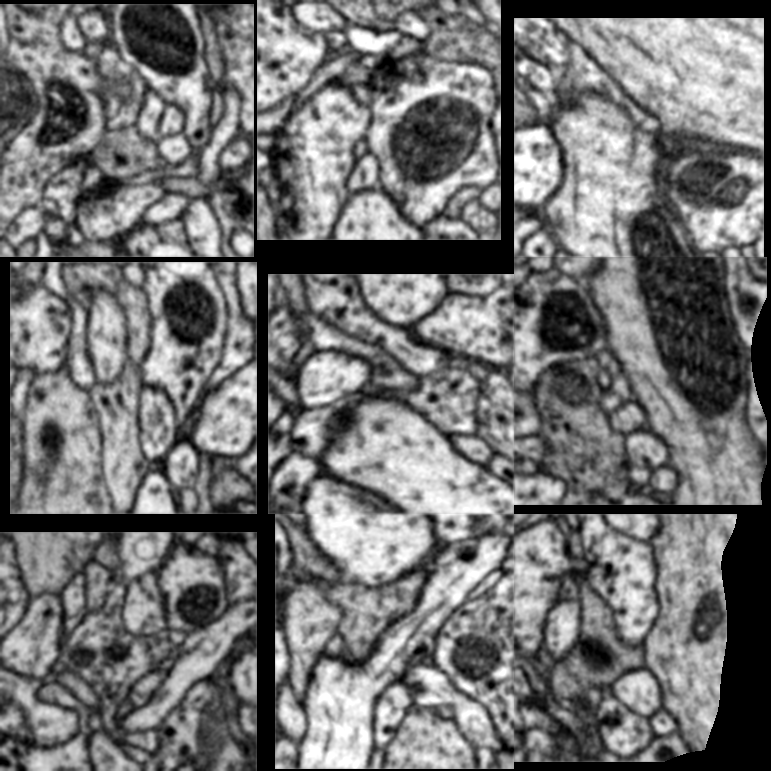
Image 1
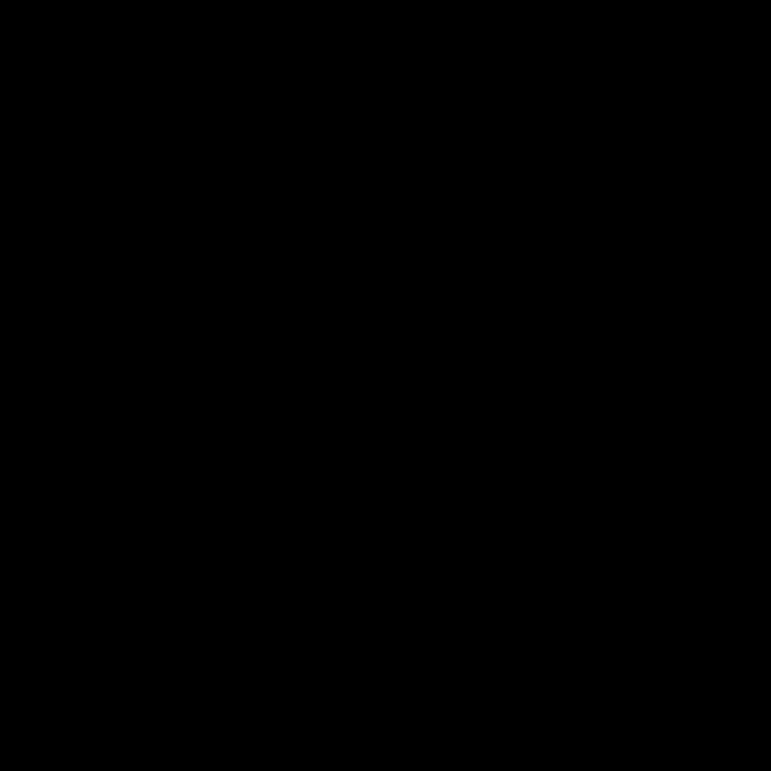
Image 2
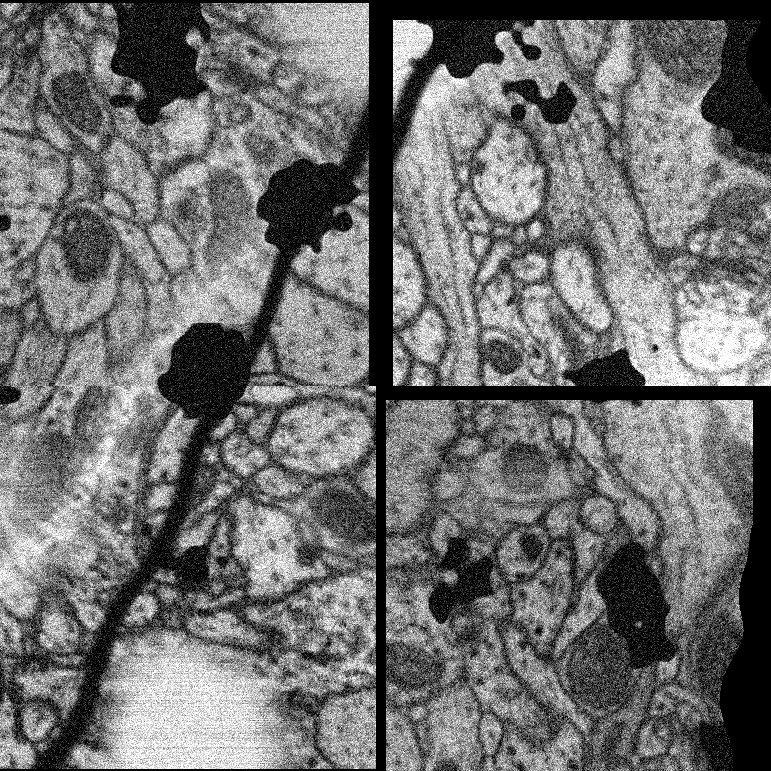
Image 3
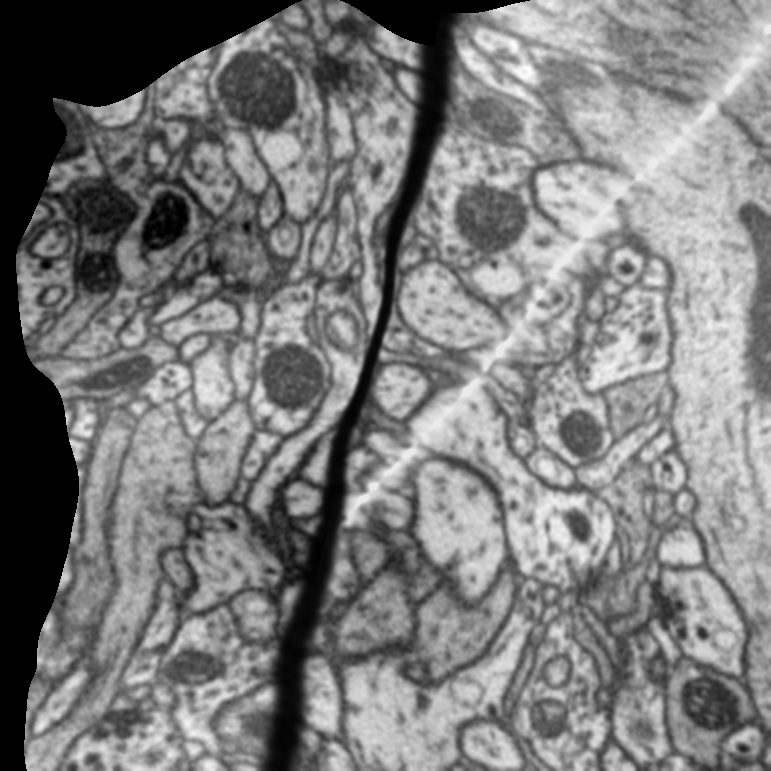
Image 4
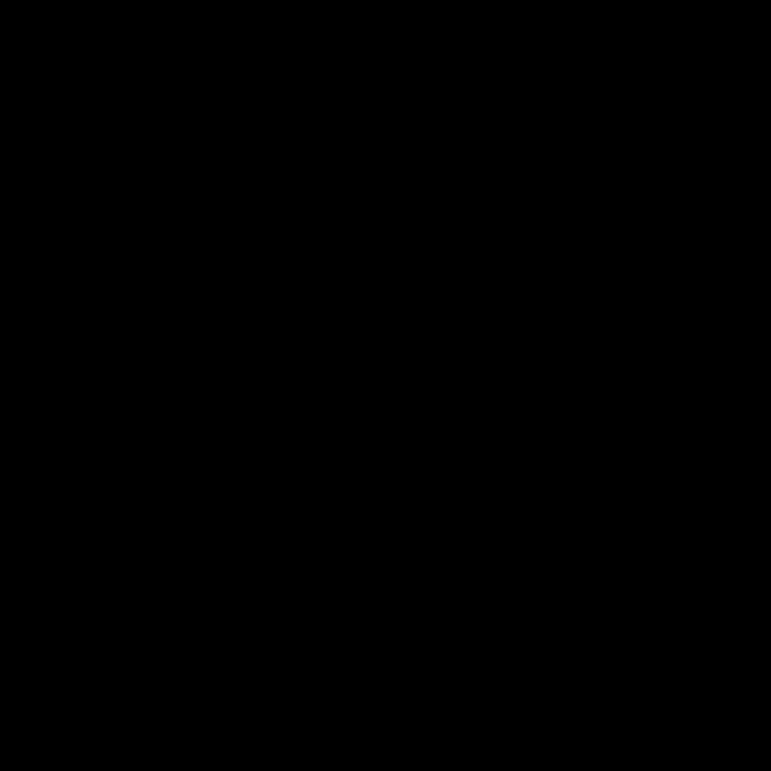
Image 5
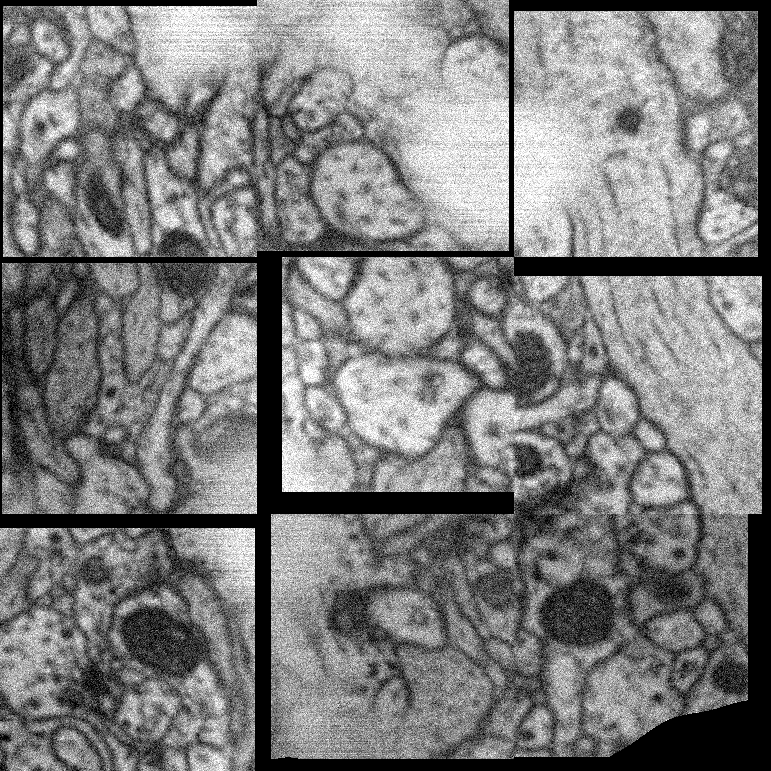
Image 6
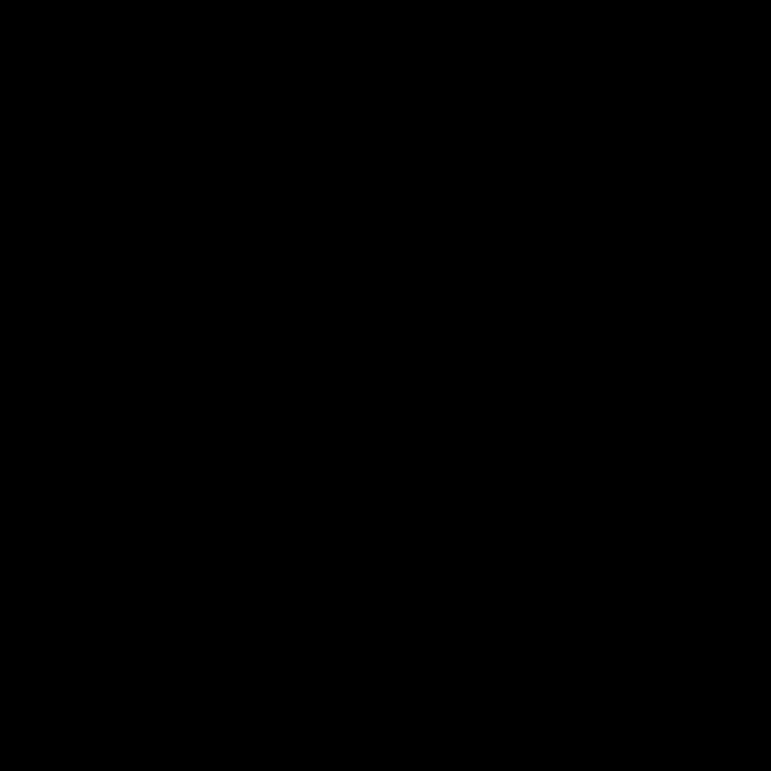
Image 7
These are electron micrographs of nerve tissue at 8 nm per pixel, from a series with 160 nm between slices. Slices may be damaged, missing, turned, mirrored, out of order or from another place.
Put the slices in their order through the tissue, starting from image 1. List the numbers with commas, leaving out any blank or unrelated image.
1, 4, 6, 3

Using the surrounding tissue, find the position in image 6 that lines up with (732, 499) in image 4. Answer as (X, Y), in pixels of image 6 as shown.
(703, 417)

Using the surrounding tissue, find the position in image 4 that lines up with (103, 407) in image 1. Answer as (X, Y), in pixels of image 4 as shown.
(197, 446)

